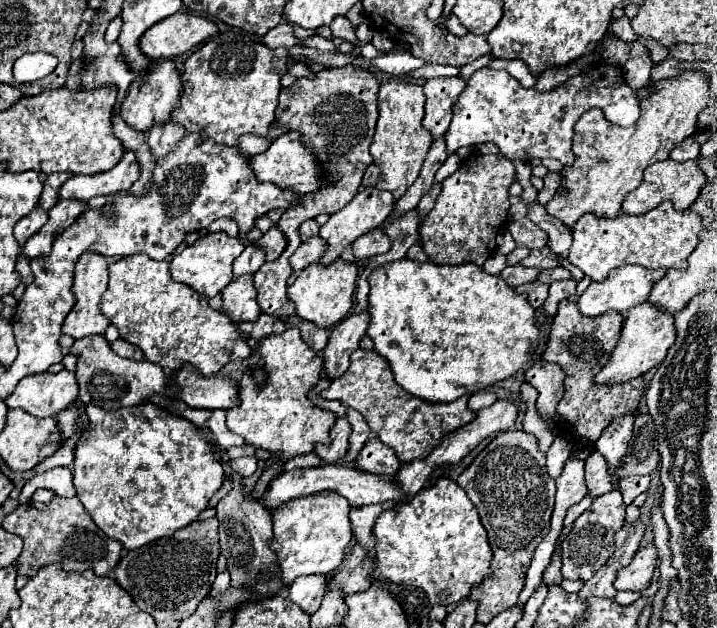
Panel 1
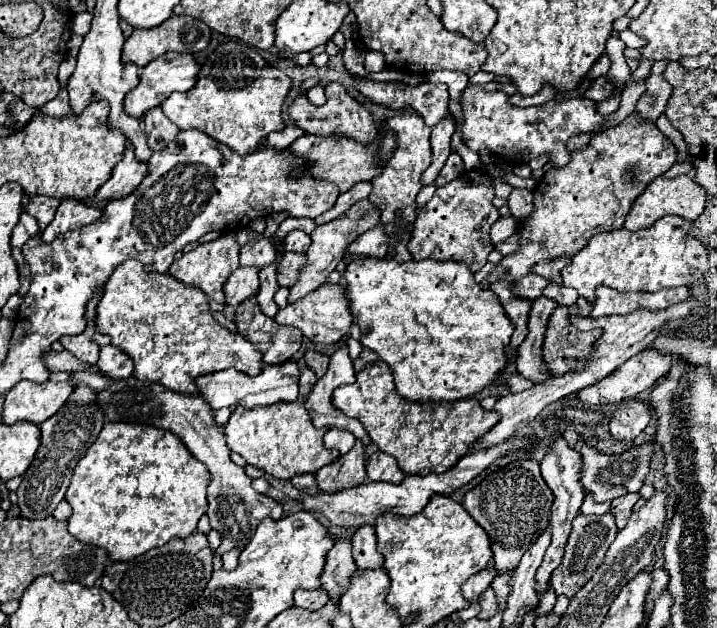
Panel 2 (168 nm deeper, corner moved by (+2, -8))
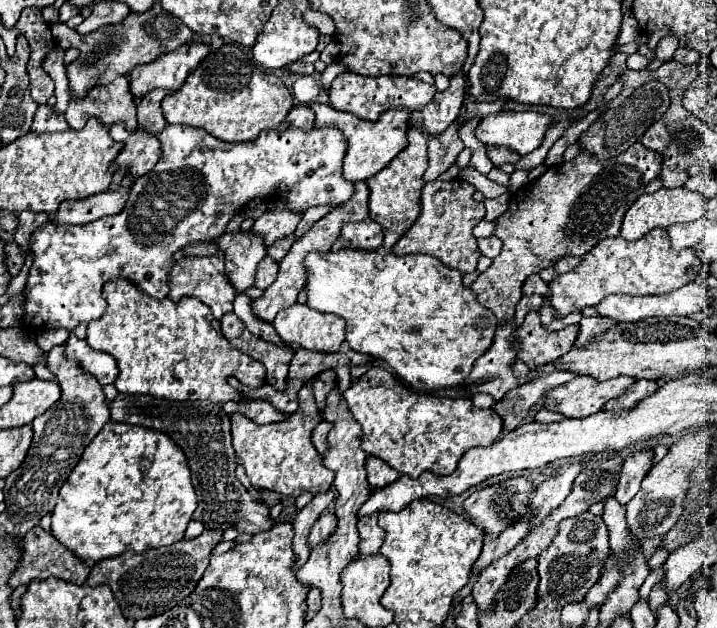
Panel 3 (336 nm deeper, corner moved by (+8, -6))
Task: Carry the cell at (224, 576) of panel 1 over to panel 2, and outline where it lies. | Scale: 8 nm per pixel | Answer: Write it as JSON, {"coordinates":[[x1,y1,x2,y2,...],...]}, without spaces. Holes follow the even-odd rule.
{"coordinates":[[234,548,222,556,223,568,232,571,238,565,238,558,242,548]]}

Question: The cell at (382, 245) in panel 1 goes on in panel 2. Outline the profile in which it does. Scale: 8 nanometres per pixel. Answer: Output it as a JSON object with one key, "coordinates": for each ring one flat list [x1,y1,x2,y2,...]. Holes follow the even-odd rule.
{"coordinates":[[376,226,362,236,358,236,350,246,348,252,358,258,384,258,388,252,388,236,382,226]]}

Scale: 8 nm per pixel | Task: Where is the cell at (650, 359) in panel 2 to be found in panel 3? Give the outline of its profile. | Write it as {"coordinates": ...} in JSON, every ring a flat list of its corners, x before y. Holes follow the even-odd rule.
{"coordinates":[[578,376,564,386,552,388,544,398,544,408,550,412,558,412,566,418,584,418,602,410,602,406,624,394,628,386,636,380,630,376,618,376,606,382,596,382,586,376]]}

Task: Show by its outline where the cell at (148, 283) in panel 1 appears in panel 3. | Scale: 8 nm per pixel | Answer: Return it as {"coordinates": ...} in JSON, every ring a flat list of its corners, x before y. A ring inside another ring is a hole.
{"coordinates":[[126,278,110,280,104,284,104,300,108,302,104,314,88,324,86,342,98,350,116,358,120,374,114,382,116,390,122,394,148,394,152,398,164,400,212,400,212,402,242,402,242,392,228,386,228,378,234,376,240,384,256,388,266,382,266,370,260,362,252,360,248,354,236,350,220,332,220,322,212,318,212,312,198,298,182,298,174,304,170,298,156,300,142,294]]}

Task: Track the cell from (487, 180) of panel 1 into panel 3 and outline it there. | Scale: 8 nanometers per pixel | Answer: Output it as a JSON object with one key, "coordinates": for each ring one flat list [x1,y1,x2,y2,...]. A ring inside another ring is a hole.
{"coordinates":[[462,178,452,182,434,180,422,188,422,214,414,222,414,226,394,244,392,254,428,254,442,260,444,266,460,270,462,274,474,272,480,252,476,246,476,238,472,236,472,228,484,218,484,204,478,204,472,194,474,186]]}

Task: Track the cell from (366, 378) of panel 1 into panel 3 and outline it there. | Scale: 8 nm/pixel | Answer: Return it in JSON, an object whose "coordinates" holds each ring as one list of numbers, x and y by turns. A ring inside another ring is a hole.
{"coordinates":[[372,366,362,378,362,382,352,384,350,390,344,392,344,400,348,402,348,410,354,420,362,428,362,444,360,448,368,456,376,456,384,460,388,466,398,470,400,474,408,474,410,478,418,478,422,472,430,470,438,476,448,476,456,470,462,454,474,446,492,446,502,438,502,418,492,410,480,410,472,404,470,398,436,398,428,394,418,394,408,390,404,384,396,380,392,372,382,366]]}

